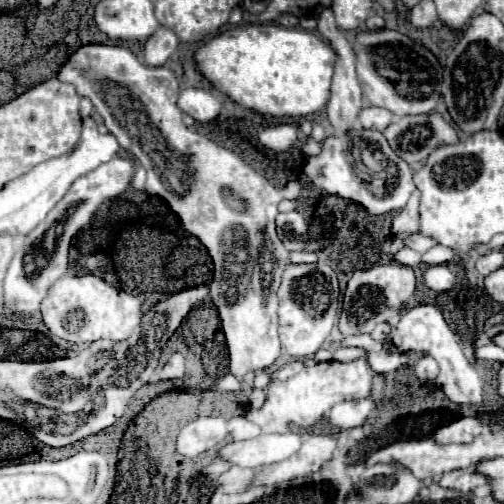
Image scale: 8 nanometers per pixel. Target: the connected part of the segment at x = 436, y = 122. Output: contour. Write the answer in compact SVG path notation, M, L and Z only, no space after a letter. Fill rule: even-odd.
M439 113L407 115L383 131L391 149L409 165L425 161L437 147L459 141L457 131Z

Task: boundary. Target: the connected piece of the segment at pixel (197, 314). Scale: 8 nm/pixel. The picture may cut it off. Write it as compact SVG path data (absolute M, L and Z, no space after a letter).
M205 303L201 307L195 307L185 323L183 323L183 335L187 345L205 343L215 337L215 333L221 329L221 319L217 313L217 307L213 303Z

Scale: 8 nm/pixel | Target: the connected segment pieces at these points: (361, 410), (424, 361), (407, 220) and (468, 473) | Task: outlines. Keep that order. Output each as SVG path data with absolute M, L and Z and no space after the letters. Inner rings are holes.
M345 401L345 403L339 403L327 415L327 419L335 427L341 427L341 429L359 427L359 425L365 423L367 417L369 417L369 413L367 413L367 407L365 407L365 401Z
M423 355L417 365L415 365L415 375L419 379L429 379L429 381L435 381L435 377L439 375L439 365L437 361L431 357L431 355Z
M419 191L413 193L407 207L393 219L391 233L395 237L403 237L403 239L419 233Z
M459 469L459 471L451 471L451 473L445 473L439 481L441 487L447 487L447 489L457 489L457 491L473 491L473 487L481 485L489 481L489 477L483 477L479 471L473 471L473 469Z

